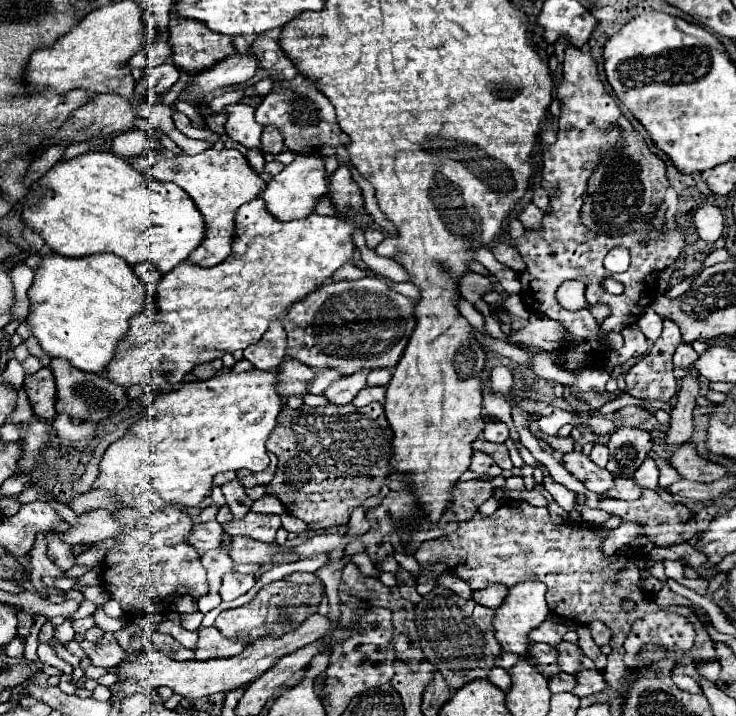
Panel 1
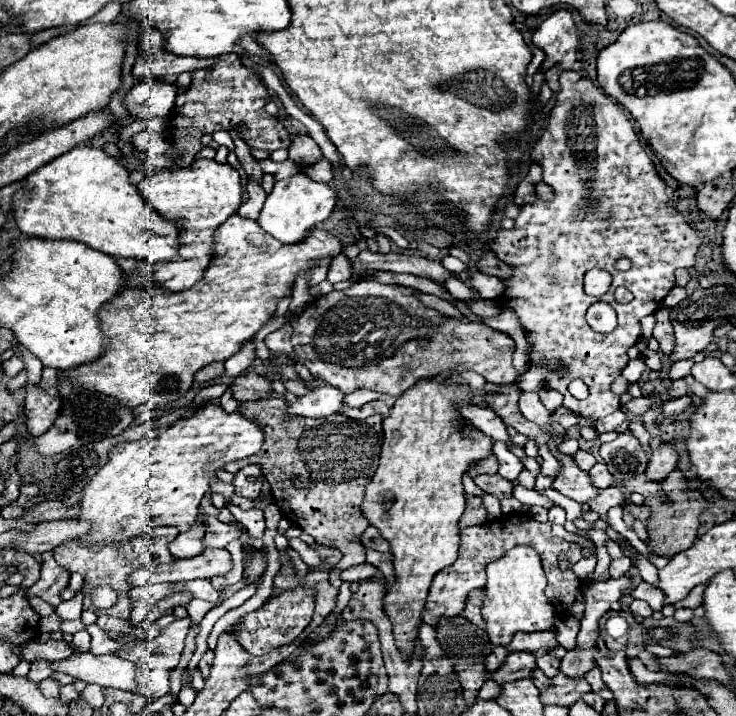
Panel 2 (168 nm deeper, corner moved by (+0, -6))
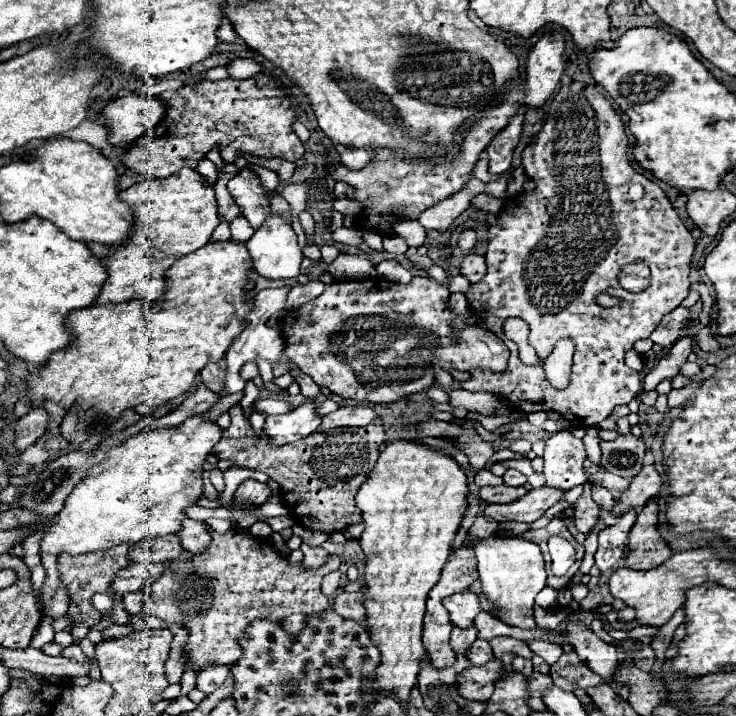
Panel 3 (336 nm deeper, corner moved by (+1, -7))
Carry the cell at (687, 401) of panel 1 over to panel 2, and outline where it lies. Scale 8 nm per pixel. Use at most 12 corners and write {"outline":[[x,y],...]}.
{"outline":[[676,442],[650,456],[647,480],[664,480],[678,464]]}

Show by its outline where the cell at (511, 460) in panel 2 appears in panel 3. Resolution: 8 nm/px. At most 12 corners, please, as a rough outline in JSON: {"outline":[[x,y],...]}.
{"outline":[[507,469],[503,483],[511,487],[527,483],[527,477],[515,469]]}

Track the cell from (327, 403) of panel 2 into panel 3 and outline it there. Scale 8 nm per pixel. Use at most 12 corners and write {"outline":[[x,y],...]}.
{"outline":[[315,403],[265,419],[275,447],[311,435],[319,427]]}

